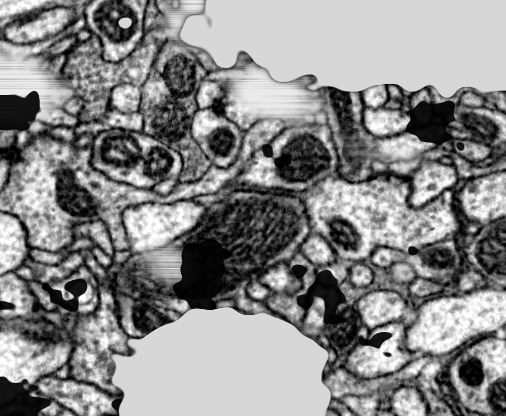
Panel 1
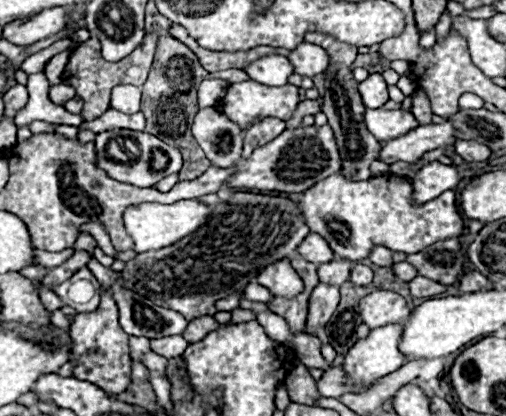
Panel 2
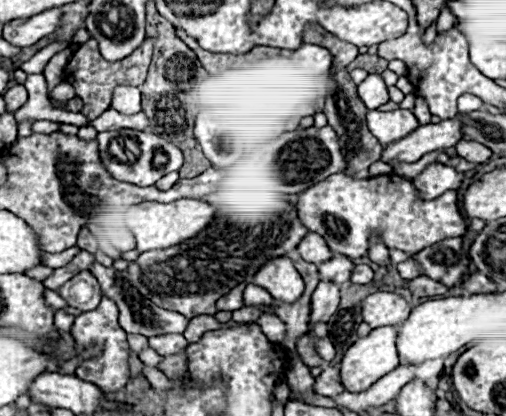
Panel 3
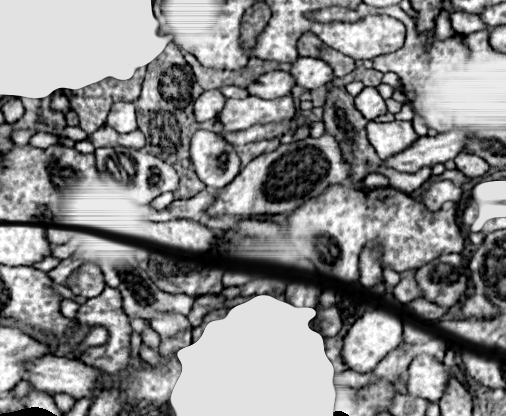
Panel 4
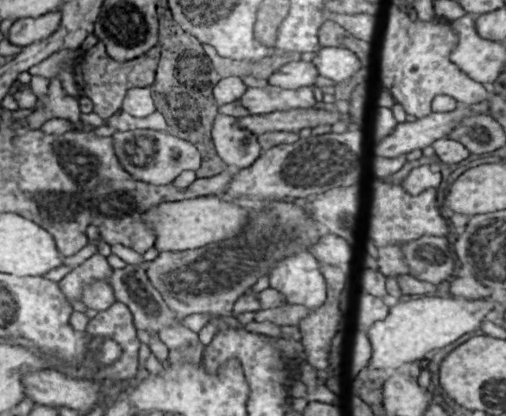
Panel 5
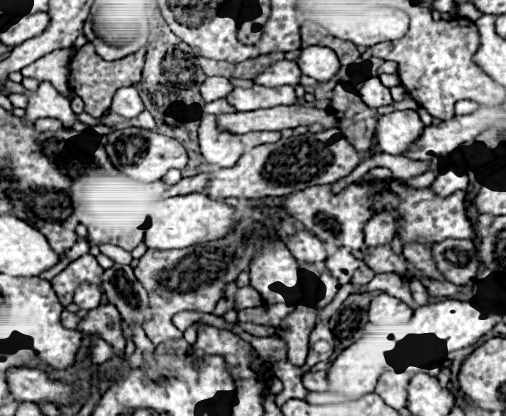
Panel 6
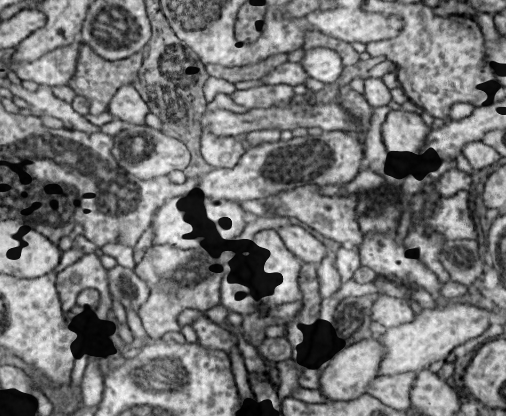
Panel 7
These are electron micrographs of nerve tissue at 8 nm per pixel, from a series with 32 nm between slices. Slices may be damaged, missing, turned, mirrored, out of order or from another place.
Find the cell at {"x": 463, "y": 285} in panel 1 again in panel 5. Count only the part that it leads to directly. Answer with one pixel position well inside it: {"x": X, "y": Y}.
{"x": 465, "y": 287}

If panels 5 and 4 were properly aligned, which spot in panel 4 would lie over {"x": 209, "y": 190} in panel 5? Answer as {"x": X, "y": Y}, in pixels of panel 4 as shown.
{"x": 187, "y": 212}

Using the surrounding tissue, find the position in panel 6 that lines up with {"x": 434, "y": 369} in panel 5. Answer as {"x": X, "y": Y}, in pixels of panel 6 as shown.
{"x": 452, "y": 371}

